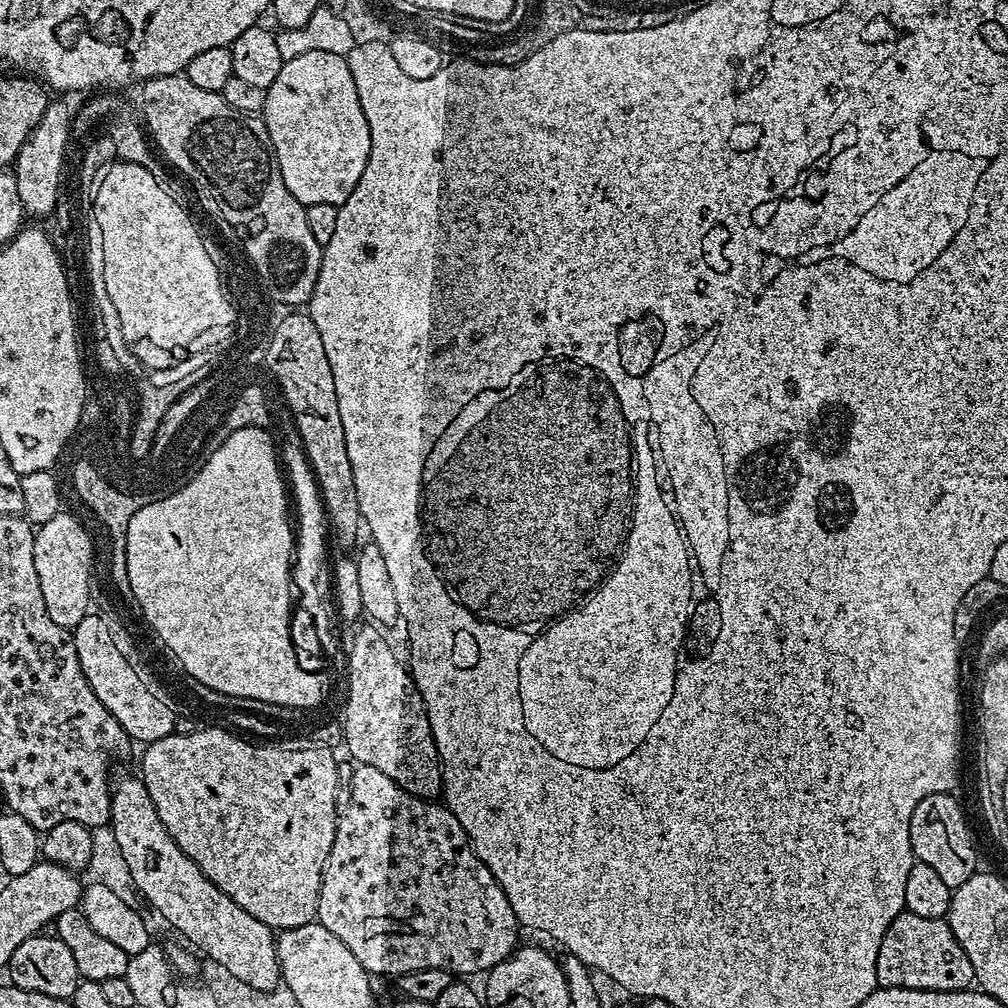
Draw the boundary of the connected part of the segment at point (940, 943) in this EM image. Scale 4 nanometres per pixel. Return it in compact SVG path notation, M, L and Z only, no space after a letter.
M902 911L886 930L882 946L878 946L876 982L881 988L913 988L935 992L963 992L973 987L976 975L966 950L950 930L947 919L922 918Z

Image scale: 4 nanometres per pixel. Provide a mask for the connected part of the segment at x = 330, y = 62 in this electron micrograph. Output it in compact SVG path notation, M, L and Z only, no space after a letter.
M313 50L284 61L278 78L266 89L262 119L270 134L278 170L282 170L282 182L286 182L286 190L290 190L300 204L326 202L339 206L354 194L354 186L358 186L358 178L362 178L362 170L366 170L370 158L370 126L362 102L358 102L358 86L354 86L345 57Z

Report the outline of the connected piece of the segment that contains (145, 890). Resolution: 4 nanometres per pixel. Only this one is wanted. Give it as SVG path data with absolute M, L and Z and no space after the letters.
M132 774L132 776L122 777L118 782L115 781L112 789L110 825L118 841L119 849L122 850L122 858L126 860L126 866L129 867L133 886L143 902L145 900L146 903L152 904L153 910L174 931L181 932L185 936L183 939L193 949L201 953L204 951L214 963L221 964L219 967L223 971L238 978L238 982L246 982L246 986L250 986L253 992L272 994L276 987L278 989L281 987L282 977L280 963L276 957L276 936L273 929L267 928L262 922L258 922L258 918L246 914L242 906L226 898L226 894L222 894L222 890L218 890L218 886L214 886L214 882L210 882L210 878L206 878L202 870L198 870L198 866L194 866L194 862L186 858L186 854L182 854L178 842L170 838L170 830L162 826L162 818L158 818L158 810L154 802L150 802L150 794L139 775Z

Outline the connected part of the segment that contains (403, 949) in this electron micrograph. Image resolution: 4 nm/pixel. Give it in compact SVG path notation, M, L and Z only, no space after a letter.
M356 764L353 767L350 778L350 802L346 802L336 821L334 846L330 846L330 854L326 858L326 866L322 874L316 920L322 926L326 926L326 930L330 930L334 938L338 938L338 942L343 942L350 950L350 954L354 954L354 958L358 958L358 962L362 962L362 966L373 977L395 978L402 974L410 974L410 970L441 968L460 978L472 978L468 976L474 975L475 972L488 973L491 968L498 966L498 962L512 955L518 947L518 941L516 941L518 925L514 910L510 910L510 902L506 902L506 894L502 894L502 886L498 886L494 874L490 874L488 867L472 849L466 830L462 830L462 822L458 822L458 818L454 818L454 814L443 803L412 796L381 771L374 769L373 766L362 764Z

